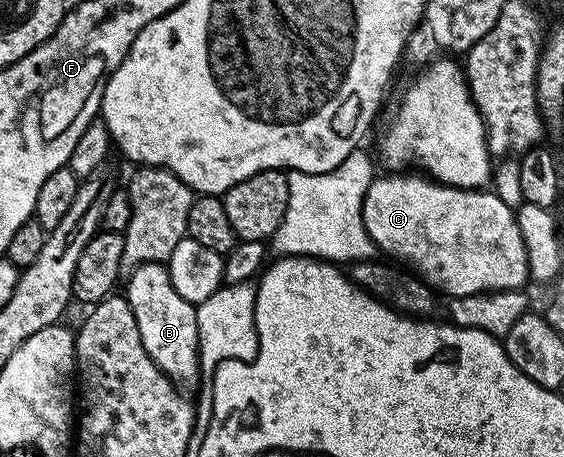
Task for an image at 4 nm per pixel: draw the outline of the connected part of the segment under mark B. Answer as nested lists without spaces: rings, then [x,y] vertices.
[[[162,262],[147,263],[128,274],[129,293],[127,300],[133,309],[135,323],[139,327],[139,339],[143,339],[143,347],[147,355],[151,355],[154,363],[170,377],[174,383],[193,381],[199,377],[199,358],[197,355],[197,306],[192,305],[175,287],[169,278],[168,268]]]

